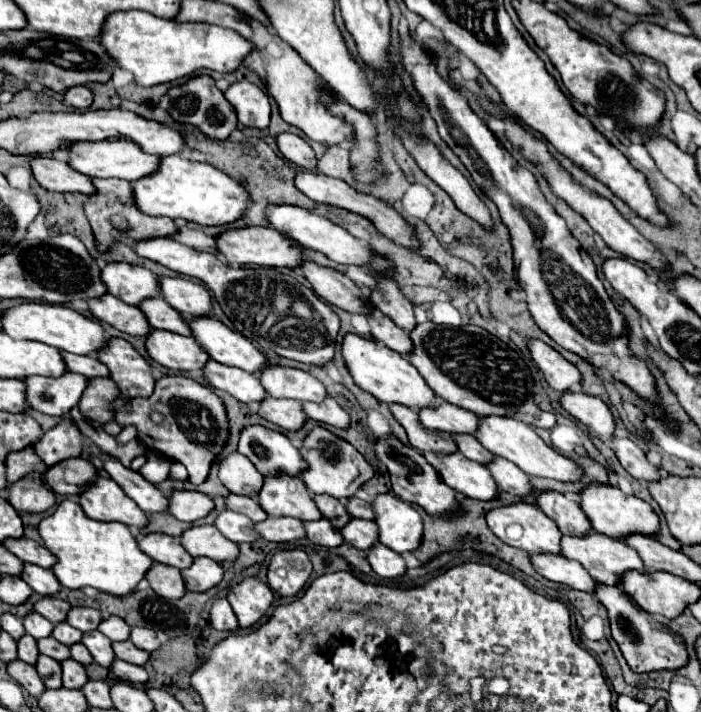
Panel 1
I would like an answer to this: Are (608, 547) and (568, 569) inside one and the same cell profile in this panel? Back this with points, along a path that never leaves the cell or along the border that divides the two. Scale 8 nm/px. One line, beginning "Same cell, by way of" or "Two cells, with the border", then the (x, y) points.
Two cells, with the border (560, 553), (565, 558), (569, 558), (569, 560), (580, 562), (581, 566), (589, 572), (596, 583)

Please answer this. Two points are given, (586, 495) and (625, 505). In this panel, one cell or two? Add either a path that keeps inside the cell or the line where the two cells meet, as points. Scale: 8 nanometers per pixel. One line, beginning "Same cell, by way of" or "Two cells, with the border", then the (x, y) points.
Same cell, by way of (605, 500)

